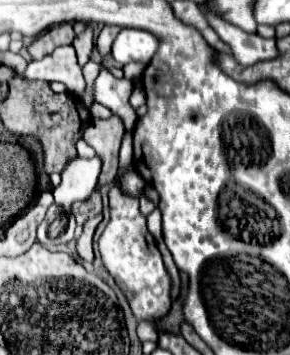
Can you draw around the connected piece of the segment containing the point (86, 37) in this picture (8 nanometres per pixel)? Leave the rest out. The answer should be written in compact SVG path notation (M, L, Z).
M85 24L85 30L75 36L73 46L75 46L75 50L77 50L79 66L87 64L87 62L89 62L89 54L91 54L91 50L93 50L93 28L91 28L89 24Z

